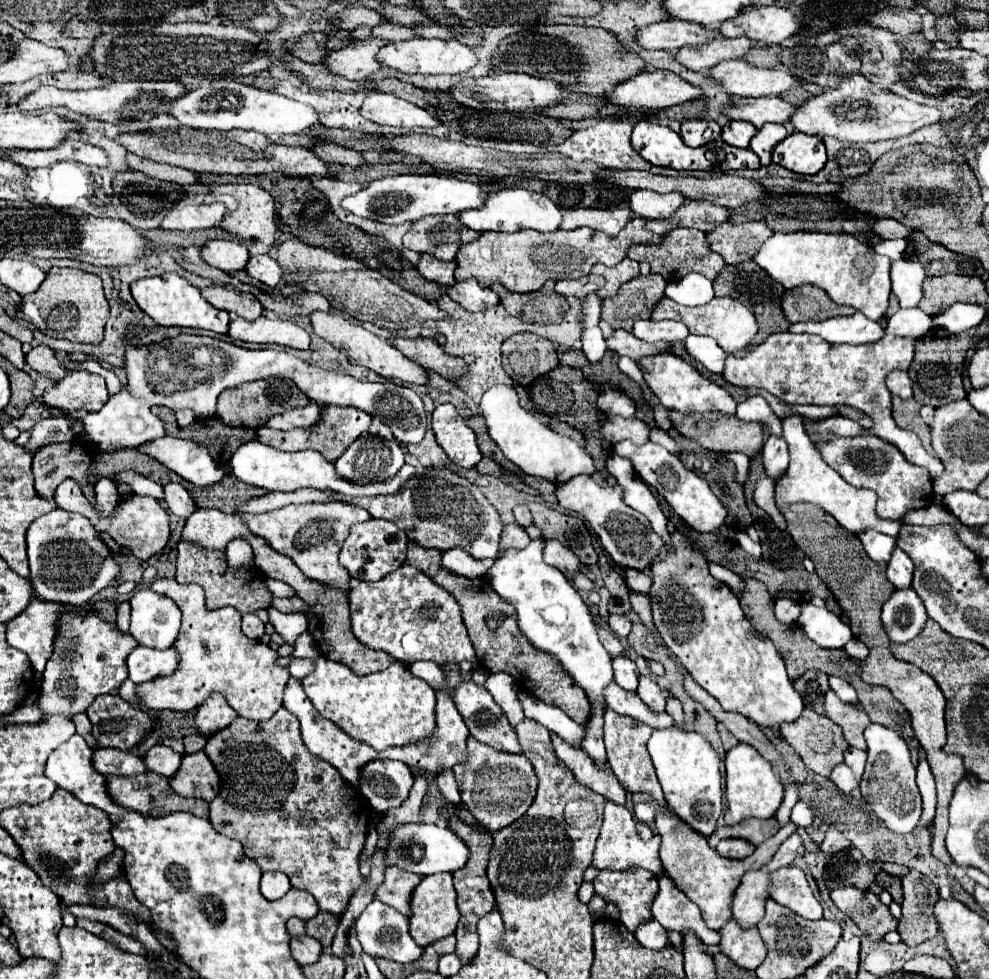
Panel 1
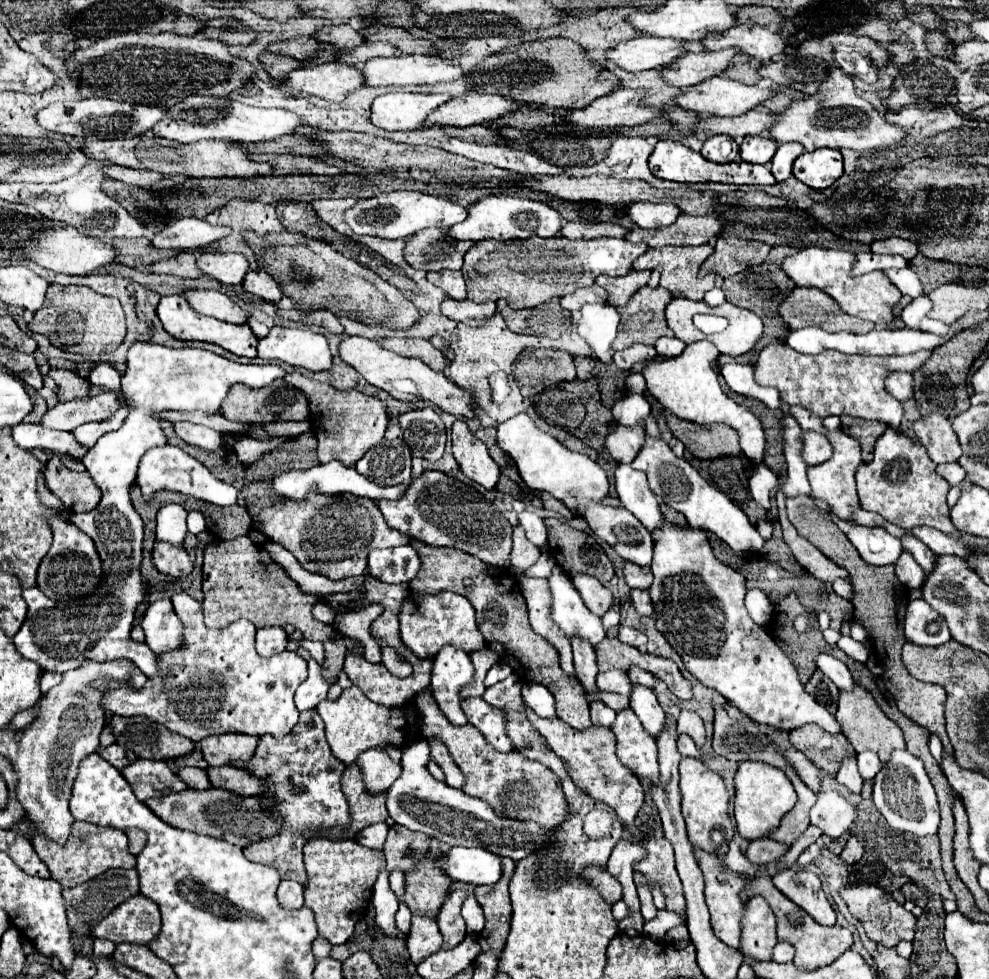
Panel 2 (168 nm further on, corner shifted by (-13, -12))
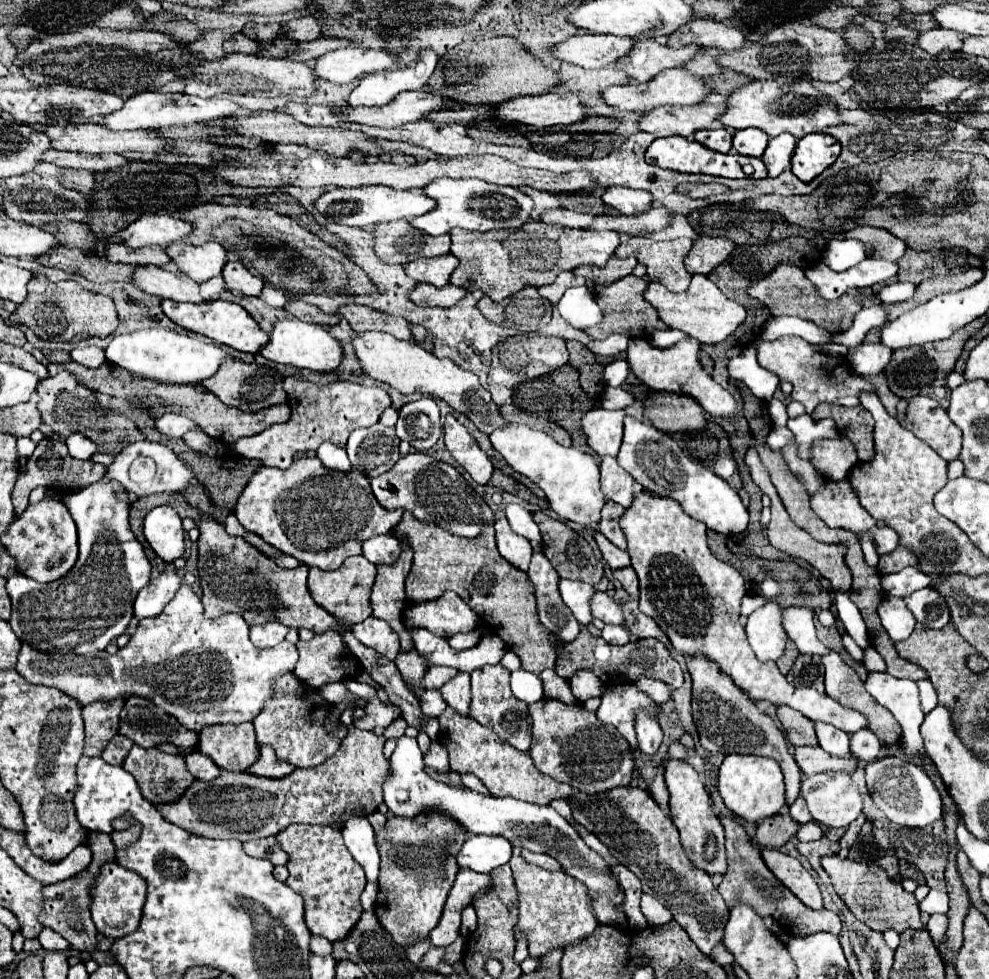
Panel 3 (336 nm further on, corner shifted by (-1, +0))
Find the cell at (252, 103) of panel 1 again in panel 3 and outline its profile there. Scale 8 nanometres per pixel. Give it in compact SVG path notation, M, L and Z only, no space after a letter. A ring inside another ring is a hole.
M140 92L130 96L124 106L108 116L102 116L100 120L94 120L96 124L104 124L106 128L112 130L156 130L156 128L166 128L166 126L176 126L176 124L206 124L212 120L228 118L236 114L240 106L236 106L230 100L224 98L198 98L198 96L188 96L188 94L162 94L162 92Z

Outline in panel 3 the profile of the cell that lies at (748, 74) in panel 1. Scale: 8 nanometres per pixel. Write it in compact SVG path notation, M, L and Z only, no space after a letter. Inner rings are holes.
M672 68L656 74L652 80L644 84L626 84L626 86L610 86L600 92L602 100L618 110L628 110L628 112L646 112L656 106L688 106L688 104L698 104L710 94L710 86L706 86L702 80L694 78L682 68Z

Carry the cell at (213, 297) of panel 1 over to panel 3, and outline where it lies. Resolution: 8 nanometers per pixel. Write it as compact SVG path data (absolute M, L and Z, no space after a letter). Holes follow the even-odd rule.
M136 266L132 284L146 294L170 298L174 302L206 302L198 294L198 284L190 276L184 276L184 272L168 272L158 266Z

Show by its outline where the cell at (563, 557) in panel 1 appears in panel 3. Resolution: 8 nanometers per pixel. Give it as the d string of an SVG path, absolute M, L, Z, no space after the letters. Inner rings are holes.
M596 592L592 598L592 614L604 624L624 626L624 614L618 602L614 602L606 592Z

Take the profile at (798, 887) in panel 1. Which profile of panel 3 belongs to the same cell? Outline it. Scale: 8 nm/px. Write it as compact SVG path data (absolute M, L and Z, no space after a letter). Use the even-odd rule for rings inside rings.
M770 848L762 850L762 858L764 858L766 866L774 872L774 876L782 884L786 884L786 888L792 890L794 896L798 900L802 900L802 904L806 904L808 908L814 908L814 910L822 908L822 896L820 896L818 884L796 858L782 854L778 850L770 850Z

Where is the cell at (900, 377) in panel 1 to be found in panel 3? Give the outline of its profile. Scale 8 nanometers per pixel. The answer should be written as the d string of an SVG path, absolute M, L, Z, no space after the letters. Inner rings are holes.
M862 344L856 350L850 350L846 360L854 368L856 374L862 376L874 376L884 370L884 366L890 362L892 350L884 344Z

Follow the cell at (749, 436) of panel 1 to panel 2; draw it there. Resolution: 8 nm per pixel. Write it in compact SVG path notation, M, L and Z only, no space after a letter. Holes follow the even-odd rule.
M668 416L668 426L672 434L696 456L702 460L714 460L720 456L736 456L742 458L740 436L736 436L734 428L728 424L710 424L700 426L694 422L680 420L676 416Z

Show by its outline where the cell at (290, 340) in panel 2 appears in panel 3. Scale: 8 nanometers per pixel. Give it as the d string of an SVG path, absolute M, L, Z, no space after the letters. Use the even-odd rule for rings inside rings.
M294 318L294 320L280 320L274 324L274 330L270 332L270 344L262 348L262 356L272 362L308 368L314 372L334 372L344 358L344 350L342 344L326 328L318 324L300 322Z

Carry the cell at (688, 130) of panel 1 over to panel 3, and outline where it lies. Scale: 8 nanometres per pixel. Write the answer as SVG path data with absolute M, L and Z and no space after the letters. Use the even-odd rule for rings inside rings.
M726 128L698 130L696 132L696 142L704 144L706 148L716 150L716 152L730 152L730 148L732 148L732 132L728 132Z

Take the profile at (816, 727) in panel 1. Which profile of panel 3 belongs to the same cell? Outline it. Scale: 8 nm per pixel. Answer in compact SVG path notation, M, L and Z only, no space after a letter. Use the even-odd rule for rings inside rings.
M780 706L778 720L782 722L786 736L794 746L816 746L818 744L812 720L808 720L798 710L794 710L790 706Z

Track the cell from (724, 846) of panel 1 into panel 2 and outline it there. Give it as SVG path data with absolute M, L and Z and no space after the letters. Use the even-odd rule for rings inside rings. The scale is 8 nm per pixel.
M760 838L760 840L750 842L750 846L746 850L746 858L752 864L764 866L764 864L770 864L770 862L778 860L786 850L788 850L786 844L778 844L774 840L770 840L770 838Z

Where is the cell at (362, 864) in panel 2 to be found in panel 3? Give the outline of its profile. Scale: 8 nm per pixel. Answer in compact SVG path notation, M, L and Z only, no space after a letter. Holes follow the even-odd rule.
M292 824L276 834L276 842L290 856L286 866L290 876L286 884L304 900L308 930L316 936L324 936L330 942L344 940L364 912L360 894L366 886L366 880L360 864L348 856L348 848L344 848L340 830L334 830L332 826Z

